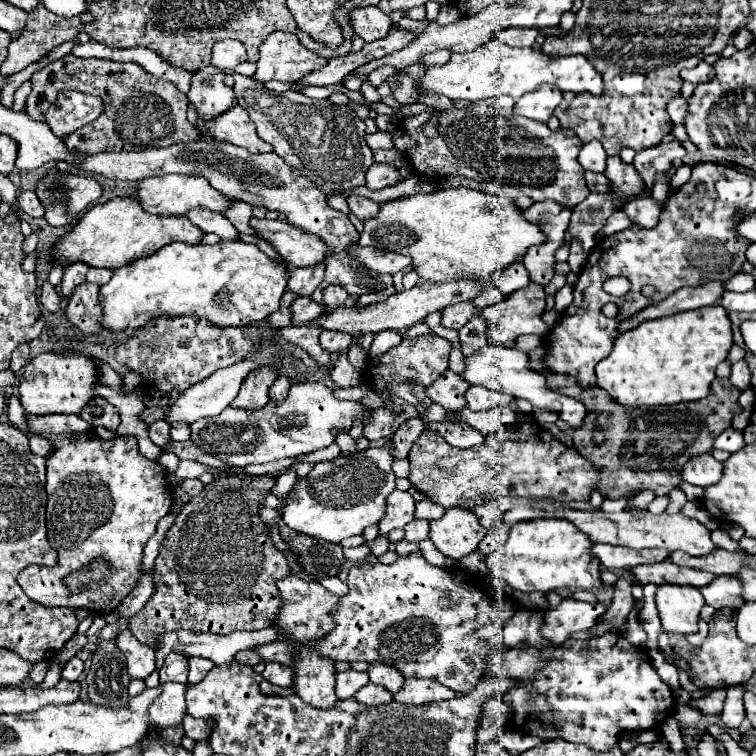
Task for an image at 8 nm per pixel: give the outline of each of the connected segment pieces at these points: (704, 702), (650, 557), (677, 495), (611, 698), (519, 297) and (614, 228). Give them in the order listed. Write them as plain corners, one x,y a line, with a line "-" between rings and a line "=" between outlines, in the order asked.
710,690
710,696
692,702
692,706
702,710
704,714
720,714
724,706
724,698
726,698
726,690
=
594,544
592,550
606,568
634,568
638,564
664,562
670,554
666,550
632,550
610,544
=
674,488
672,492
670,492
670,498
672,498
672,504
668,506
668,512
678,512
684,504
686,504
686,494
680,490
680,488
=
518,610
504,624
502,648
486,660
484,676
512,676
514,680
524,680
524,684
518,684
512,692
502,696
504,702
512,706
512,726
516,732
526,736
532,734
540,740
564,738
568,742
584,744
596,752
608,752
608,748
618,746
622,732
648,730
672,714
676,706
674,694
652,668
646,649
630,645
614,632
606,632
590,640
566,640
562,646
552,646
544,640
540,632
542,626
544,610
=
530,282
526,288
520,288
520,290
512,292
508,298
502,300
502,314
500,314
500,304
494,304
490,308
480,310
478,316
482,320
486,320
486,324
488,324
488,330
486,330
488,344
498,344
498,346
510,348
520,334
538,334
538,336
544,336
548,332
548,326
540,326
544,322
542,320
544,310
546,310
546,292
544,292
544,286
540,286
536,282
=
618,210
618,212
614,212
612,214
612,218
608,220
608,224
604,226
604,230
599,232
595,239
600,240
608,234
614,234
614,232
620,232
620,230
626,230
628,226
632,226
632,222
626,218
626,214
622,212
622,210

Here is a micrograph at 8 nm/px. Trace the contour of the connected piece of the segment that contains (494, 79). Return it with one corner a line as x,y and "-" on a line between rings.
492,38
488,44
472,50
472,52
458,52
442,66
426,66
422,78
414,78
406,72
392,74
388,80
392,96
398,104
408,106
418,102
420,94
444,94
452,100
482,100
492,96
508,94
514,100
522,98
526,92
534,92
540,84
552,84
562,92
602,92
602,76
596,68
588,62
586,56
548,56
544,52
534,52
532,48
512,48
498,38

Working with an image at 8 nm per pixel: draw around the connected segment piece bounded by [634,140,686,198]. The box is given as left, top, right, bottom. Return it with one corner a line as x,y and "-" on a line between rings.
678,140
668,142
668,144
658,144
652,148
642,150
640,154
636,154
634,158
634,168
636,172
642,176
644,180
644,190
640,196
636,198
648,198
654,186
654,180
658,174
664,174
674,158
684,158
686,150
680,146

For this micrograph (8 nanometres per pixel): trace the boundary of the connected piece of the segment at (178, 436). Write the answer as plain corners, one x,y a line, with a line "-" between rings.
174,422
171,425
170,436
174,441
186,441
190,438
190,424

